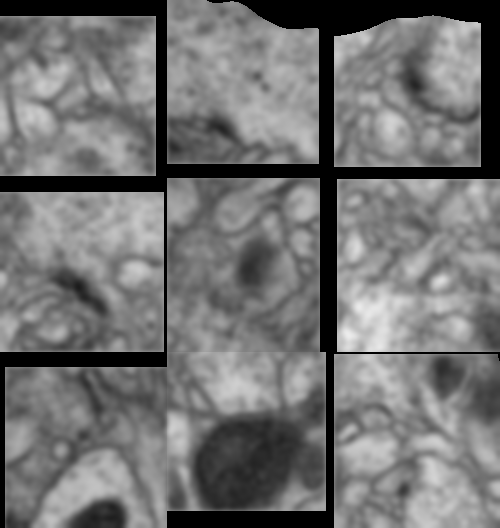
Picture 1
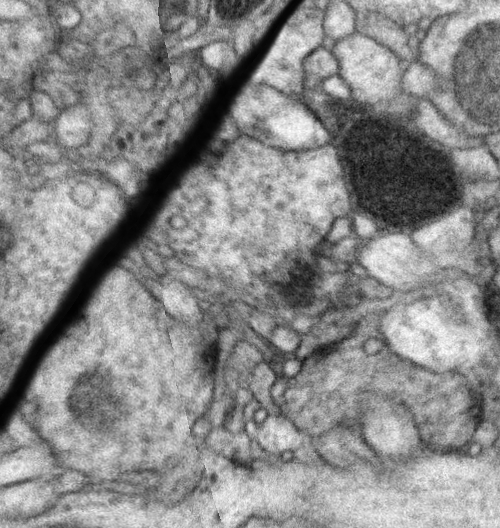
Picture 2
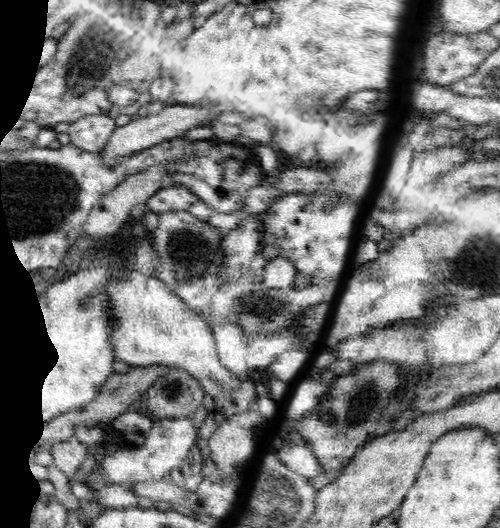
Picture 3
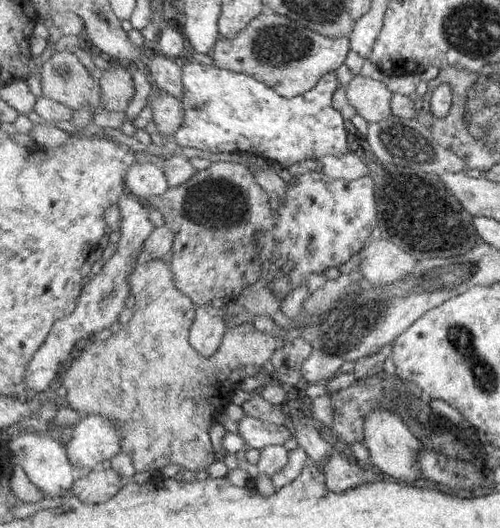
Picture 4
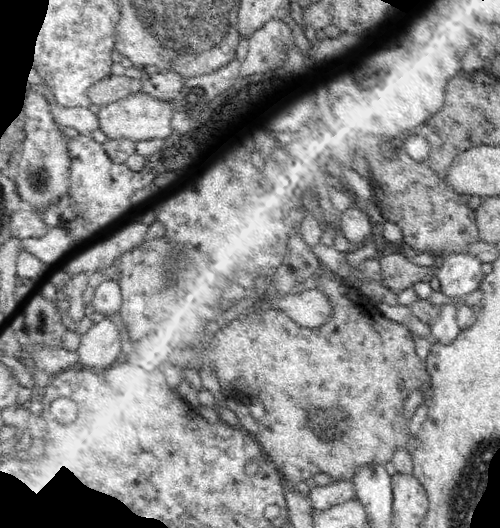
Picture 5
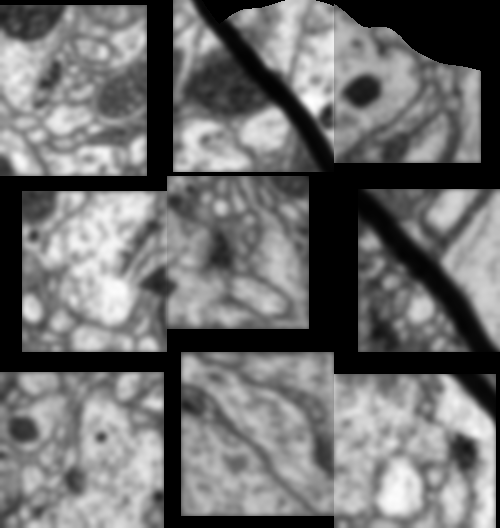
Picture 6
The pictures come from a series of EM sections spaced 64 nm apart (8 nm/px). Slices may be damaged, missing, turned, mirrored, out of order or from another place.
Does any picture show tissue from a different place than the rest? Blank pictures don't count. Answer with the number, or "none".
3

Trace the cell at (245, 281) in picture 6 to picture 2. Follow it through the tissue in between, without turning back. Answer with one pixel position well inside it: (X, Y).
(175, 298)

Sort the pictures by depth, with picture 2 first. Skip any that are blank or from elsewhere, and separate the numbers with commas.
2, 5, 1, 4, 6

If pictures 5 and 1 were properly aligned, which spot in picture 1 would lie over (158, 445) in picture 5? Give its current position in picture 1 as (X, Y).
(244, 84)

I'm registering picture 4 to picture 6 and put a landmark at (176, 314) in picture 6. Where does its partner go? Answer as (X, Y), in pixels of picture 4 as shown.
(182, 243)

